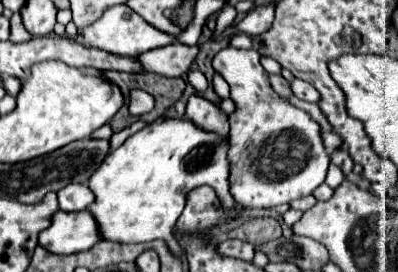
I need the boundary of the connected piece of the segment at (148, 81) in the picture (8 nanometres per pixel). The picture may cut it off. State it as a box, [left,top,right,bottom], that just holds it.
[103,70,185,124]

